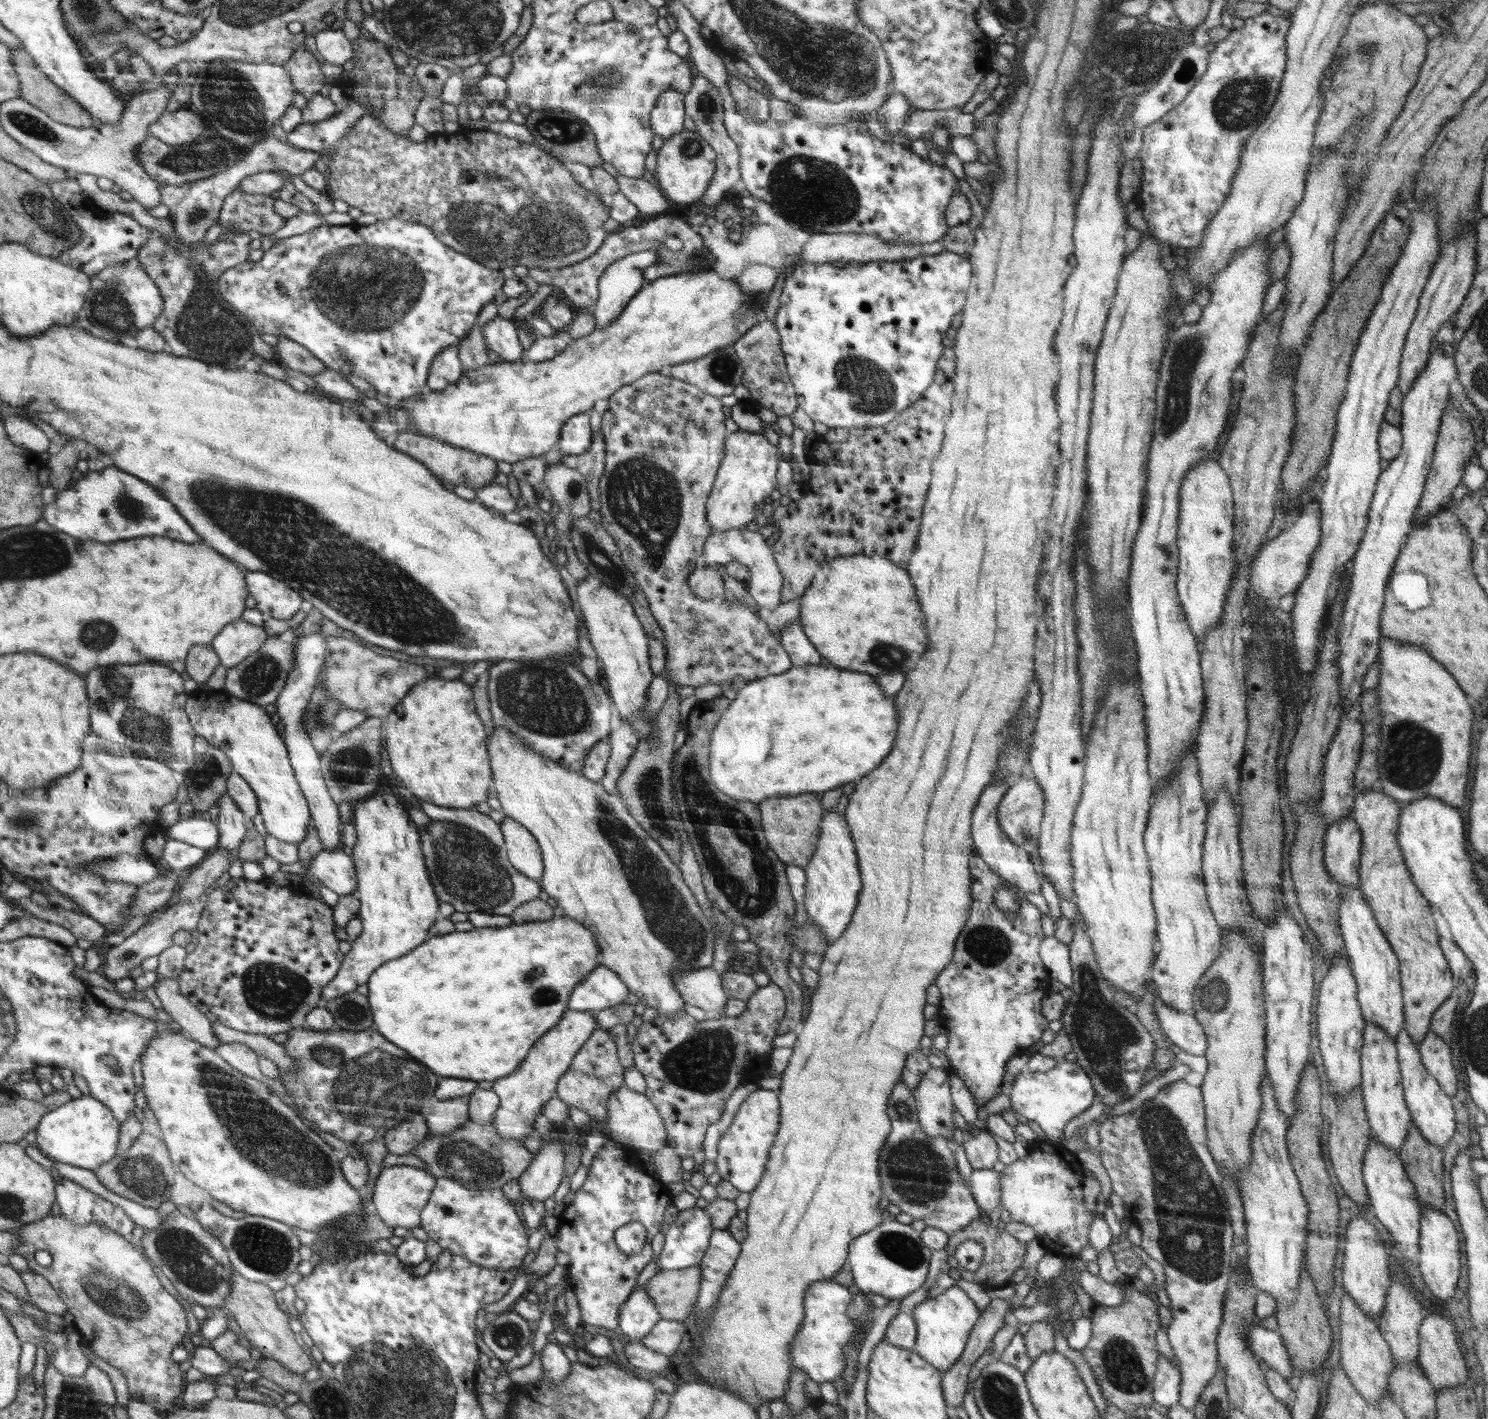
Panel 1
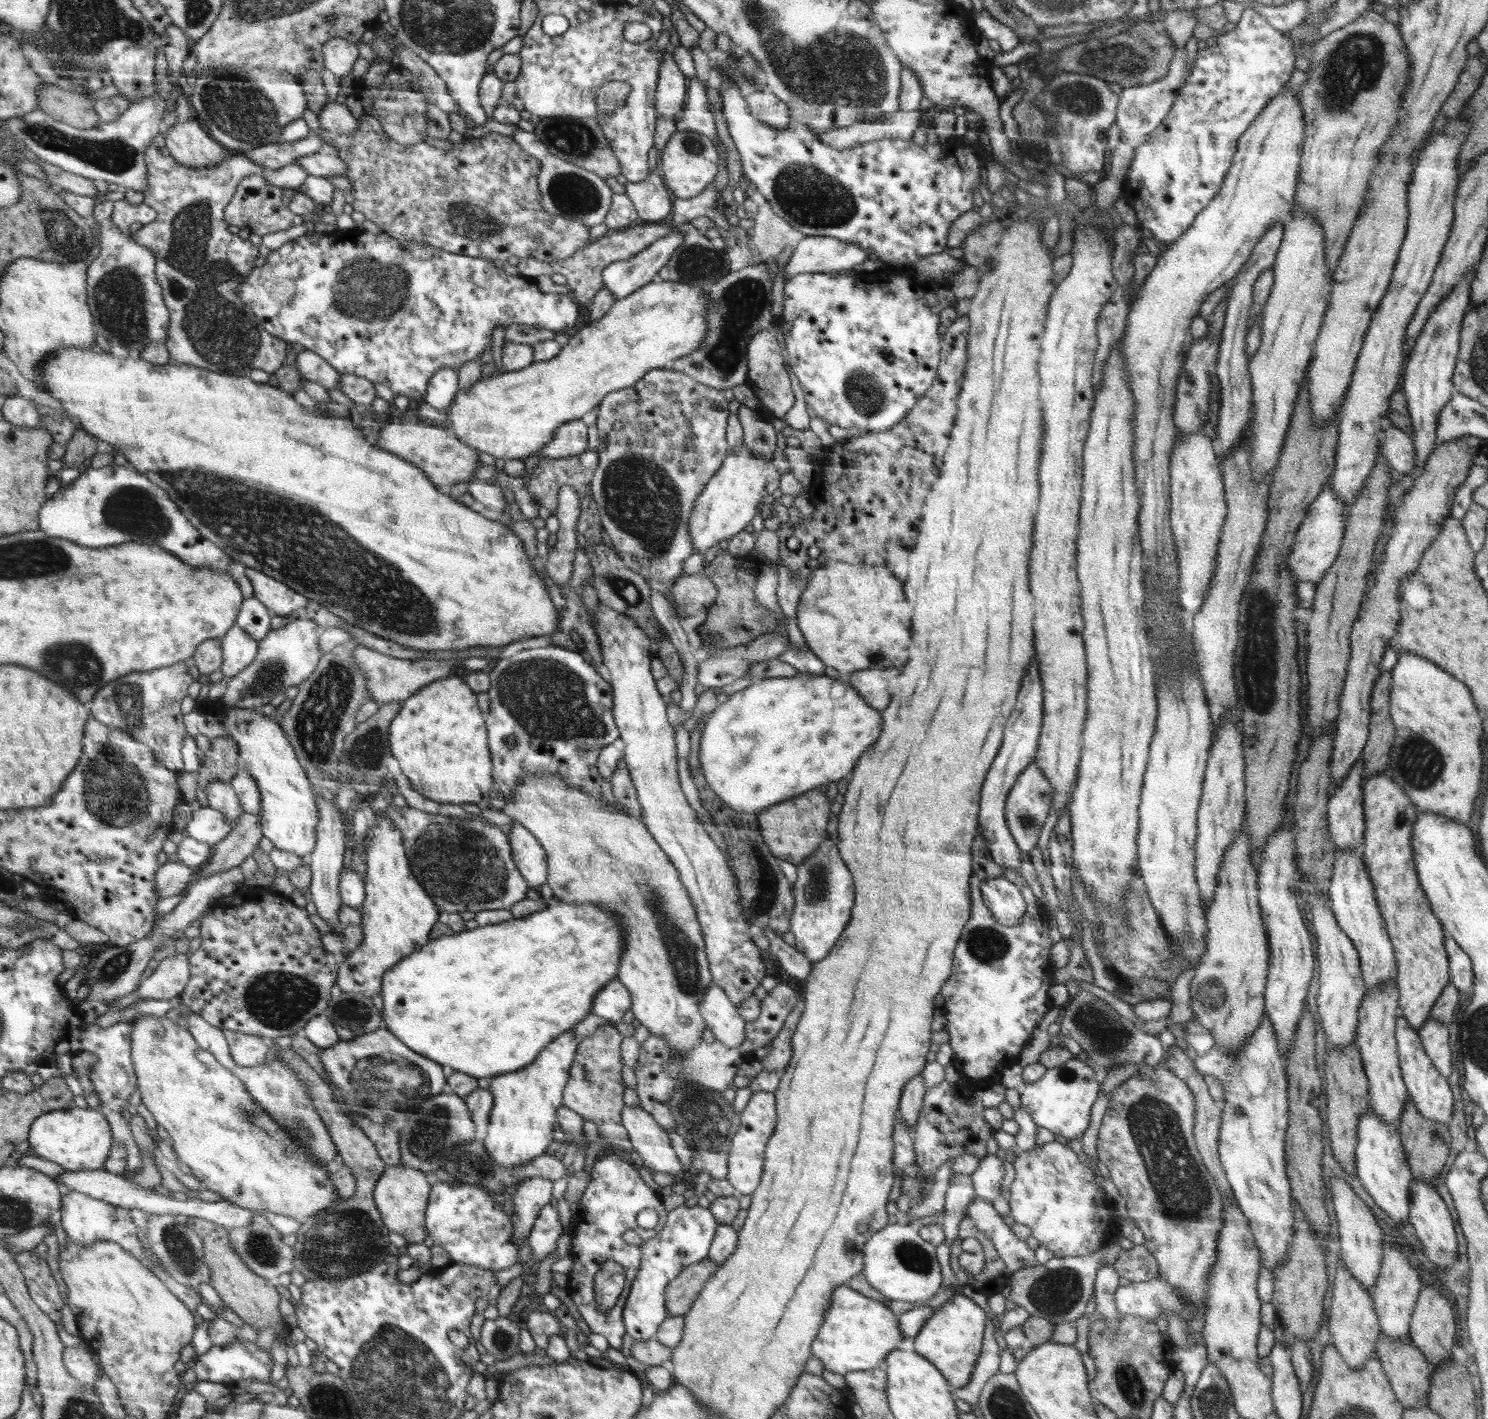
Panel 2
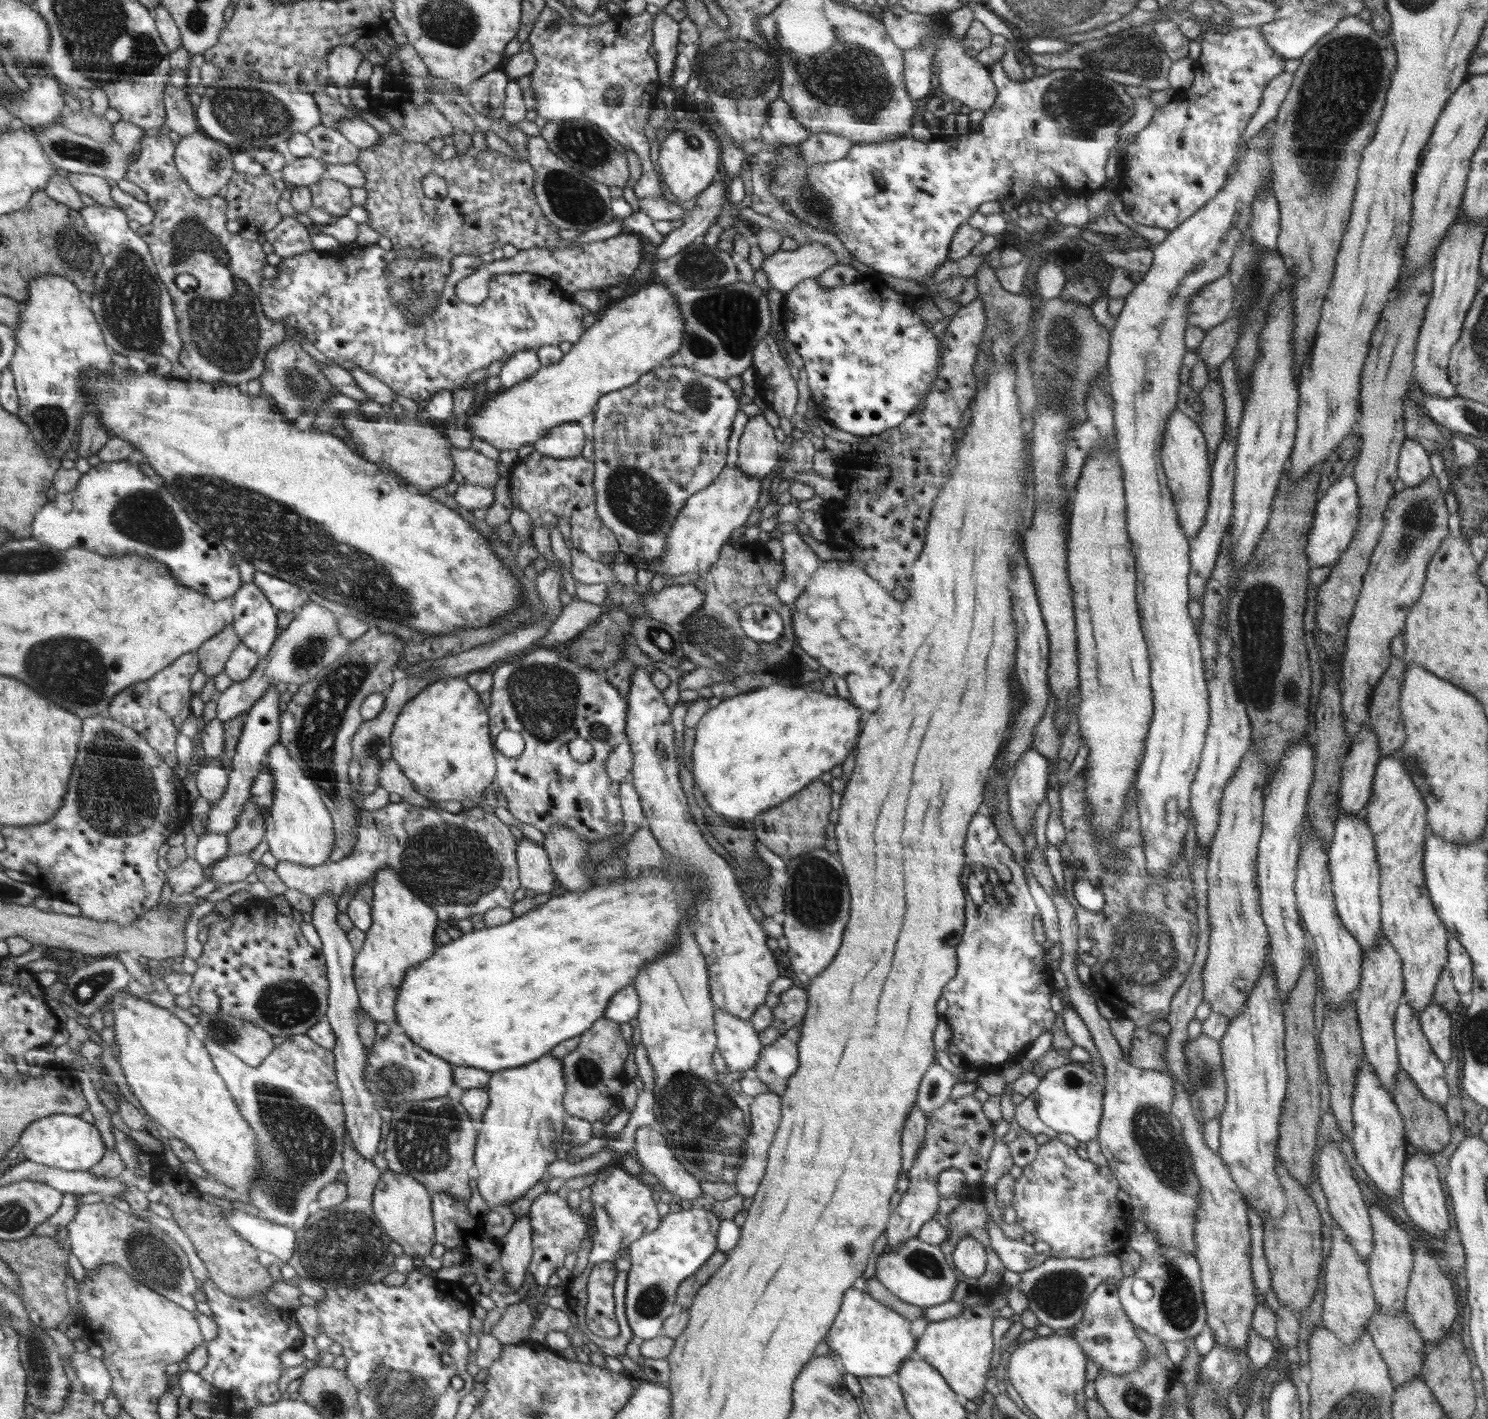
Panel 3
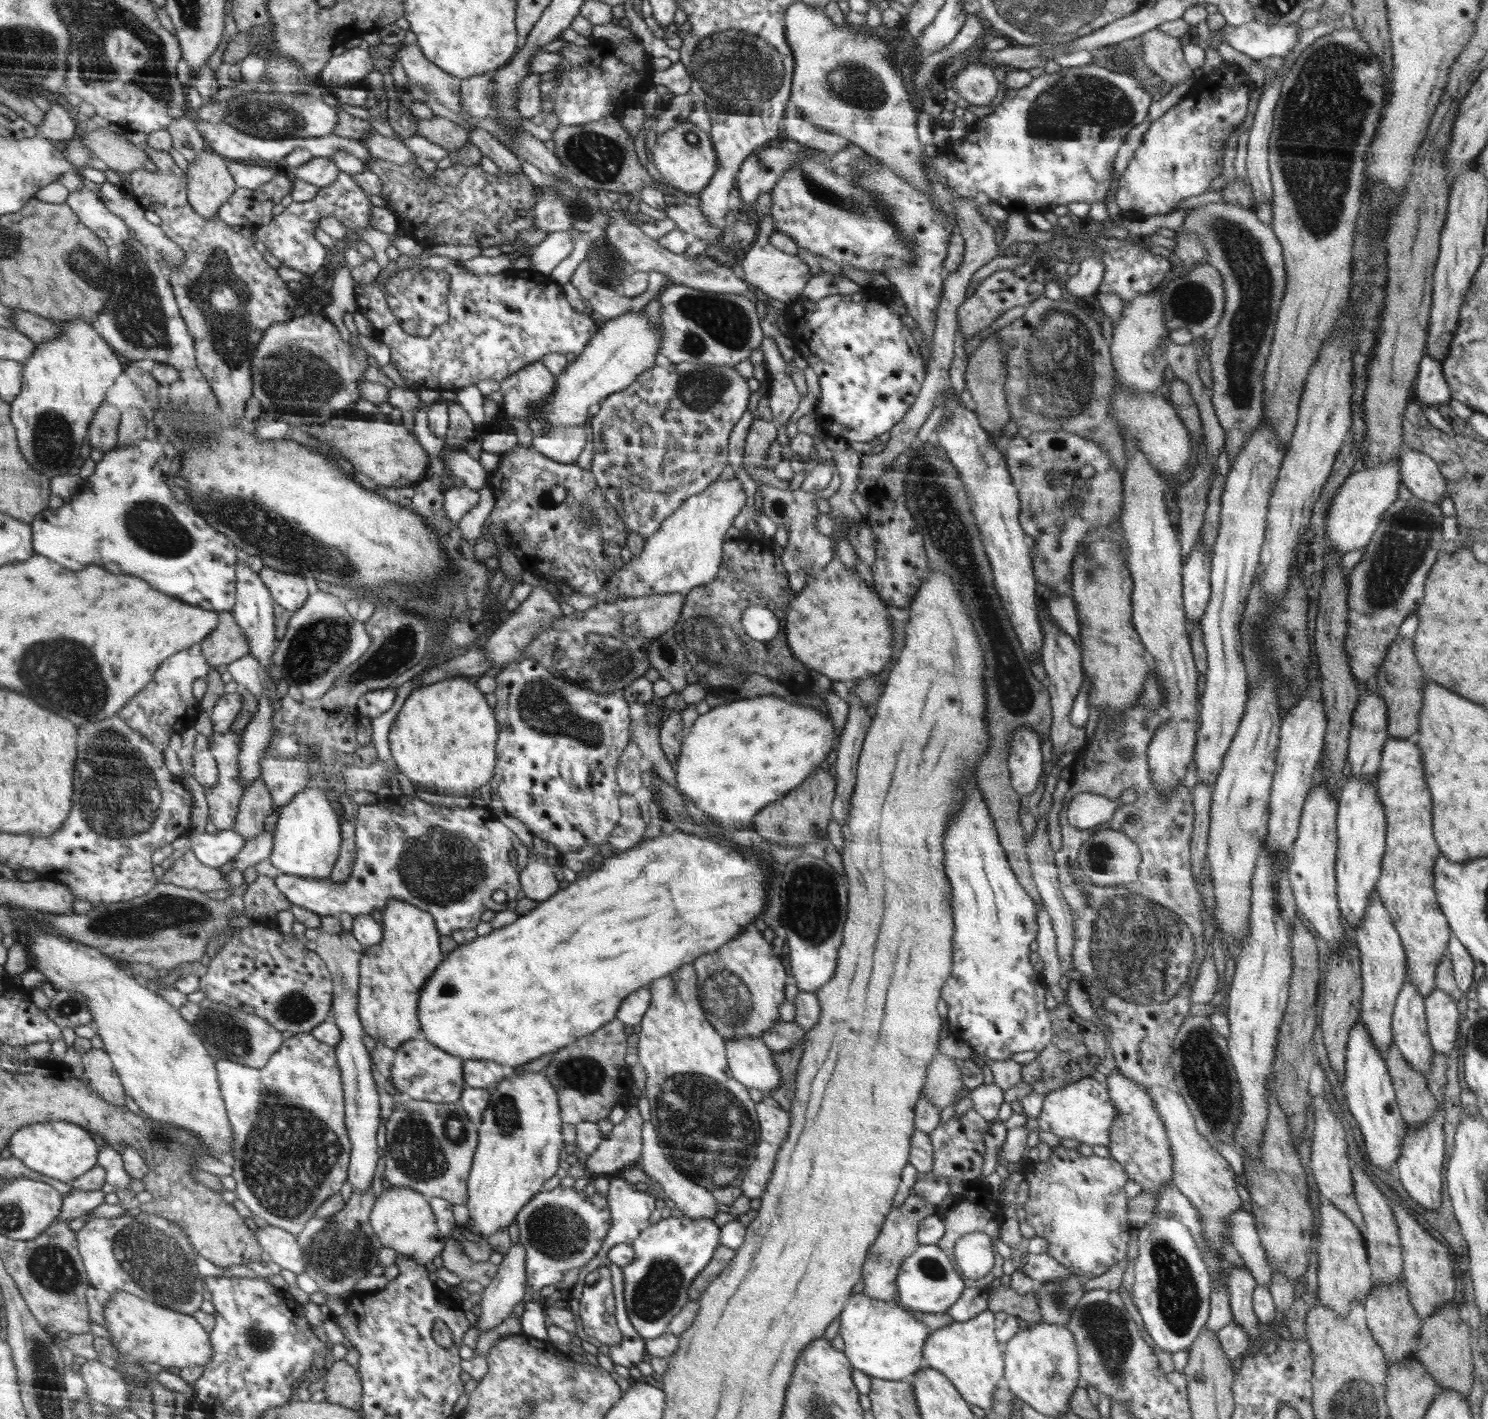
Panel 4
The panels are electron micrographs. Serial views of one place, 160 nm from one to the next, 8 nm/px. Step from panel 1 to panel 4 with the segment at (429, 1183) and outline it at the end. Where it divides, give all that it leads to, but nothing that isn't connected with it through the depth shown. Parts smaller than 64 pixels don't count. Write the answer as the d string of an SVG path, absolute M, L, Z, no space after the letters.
M408 1186L385 1189L376 1200L375 1210L370 1217L371 1227L384 1243L384 1248L395 1250L397 1254L401 1253L420 1265L432 1263L446 1247L448 1236L439 1231L429 1199Z

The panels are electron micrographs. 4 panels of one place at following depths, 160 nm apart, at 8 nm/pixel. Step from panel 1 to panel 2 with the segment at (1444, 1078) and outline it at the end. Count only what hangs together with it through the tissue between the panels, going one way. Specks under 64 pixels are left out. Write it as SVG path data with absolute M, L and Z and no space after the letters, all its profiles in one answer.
M1429 1016L1418 1030L1426 1056L1430 1058L1436 1070L1448 1078L1452 1072L1450 1045L1448 1045L1448 1027Z

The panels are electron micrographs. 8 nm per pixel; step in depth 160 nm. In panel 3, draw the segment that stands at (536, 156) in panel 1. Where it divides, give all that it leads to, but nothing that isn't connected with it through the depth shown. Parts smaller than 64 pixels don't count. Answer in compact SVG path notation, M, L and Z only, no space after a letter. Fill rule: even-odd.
M396 132L381 134L377 145L359 149L355 166L366 176L364 190L368 199L364 202L364 210L368 213L368 226L381 236L392 241L394 251L403 248L416 248L420 252L431 254L431 258L408 259L398 256L386 271L392 287L390 296L404 308L409 324L415 327L420 319L435 313L438 300L445 285L445 278L451 269L451 262L458 255L482 255L492 252L494 248L502 248L512 244L518 250L529 248L546 248L554 251L564 249L569 243L558 234L559 228L551 224L535 199L535 170L526 160L516 160L504 156L496 150L477 149L472 145L468 152L460 156L443 160L441 156L432 154L427 143L408 142ZM434 173L441 176L448 186L448 196L444 198L427 198L423 192L424 176Z

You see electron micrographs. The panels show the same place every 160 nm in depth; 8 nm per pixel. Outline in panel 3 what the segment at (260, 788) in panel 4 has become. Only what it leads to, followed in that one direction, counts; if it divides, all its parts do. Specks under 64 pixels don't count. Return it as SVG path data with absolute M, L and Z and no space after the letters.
M249 800L237 818L236 826L227 833L226 856L252 852L266 835L267 809Z

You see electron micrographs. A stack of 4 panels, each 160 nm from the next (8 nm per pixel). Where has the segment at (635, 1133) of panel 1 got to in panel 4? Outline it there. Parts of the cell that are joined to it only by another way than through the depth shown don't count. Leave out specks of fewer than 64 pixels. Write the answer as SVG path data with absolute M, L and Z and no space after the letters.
M651 1122L643 1124L643 1155L639 1162L639 1166L651 1182L658 1185L667 1195L667 1199L675 1202L678 1210L688 1218L696 1219L713 1219L718 1212L718 1202L714 1196L714 1192L708 1191L698 1184L694 1184L684 1177L683 1174L664 1156L663 1148L660 1148L659 1135L656 1133Z

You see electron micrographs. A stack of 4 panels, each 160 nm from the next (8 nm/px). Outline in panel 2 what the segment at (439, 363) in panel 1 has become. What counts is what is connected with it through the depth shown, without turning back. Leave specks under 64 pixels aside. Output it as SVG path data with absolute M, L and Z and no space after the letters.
M454 367L441 368L427 384L425 402L432 408L445 410L459 391L458 373Z

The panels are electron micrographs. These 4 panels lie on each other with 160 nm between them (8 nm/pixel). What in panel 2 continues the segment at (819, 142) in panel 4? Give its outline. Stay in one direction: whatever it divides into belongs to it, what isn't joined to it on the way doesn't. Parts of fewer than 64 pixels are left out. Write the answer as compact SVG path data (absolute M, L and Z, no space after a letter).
M768 88L748 94L748 104L752 104L752 116L774 128L786 129L791 120L787 104Z

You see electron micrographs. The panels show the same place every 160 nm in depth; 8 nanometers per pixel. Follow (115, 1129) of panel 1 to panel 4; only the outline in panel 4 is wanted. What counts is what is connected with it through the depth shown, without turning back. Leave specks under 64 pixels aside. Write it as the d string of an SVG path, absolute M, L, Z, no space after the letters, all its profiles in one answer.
M62 1120L28 1126L16 1133L10 1149L13 1157L20 1158L28 1168L40 1174L72 1184L87 1175L98 1164L99 1139L88 1129Z

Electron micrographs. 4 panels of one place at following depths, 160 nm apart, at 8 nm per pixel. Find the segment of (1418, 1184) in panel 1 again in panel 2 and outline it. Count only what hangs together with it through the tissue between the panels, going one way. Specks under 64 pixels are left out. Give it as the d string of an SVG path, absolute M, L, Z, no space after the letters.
M1409 1096L1402 1110L1402 1115L1400 1115L1398 1126L1398 1133L1401 1136L1402 1147L1413 1179L1431 1183L1440 1175L1440 1171L1444 1168L1446 1160L1448 1160L1453 1139L1447 1126L1430 1120L1430 1118L1422 1117Z

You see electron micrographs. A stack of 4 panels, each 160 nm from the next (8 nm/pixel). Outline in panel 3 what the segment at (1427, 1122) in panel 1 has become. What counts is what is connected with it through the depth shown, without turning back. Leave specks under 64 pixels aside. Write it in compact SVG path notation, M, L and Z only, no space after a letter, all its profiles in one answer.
M1404 1000L1398 1005L1394 1021L1399 1066L1408 1073L1419 1091L1430 1101L1444 1106L1449 1099L1449 1088L1445 1079L1445 1064L1433 1053L1432 1047L1422 1032L1418 1013Z

